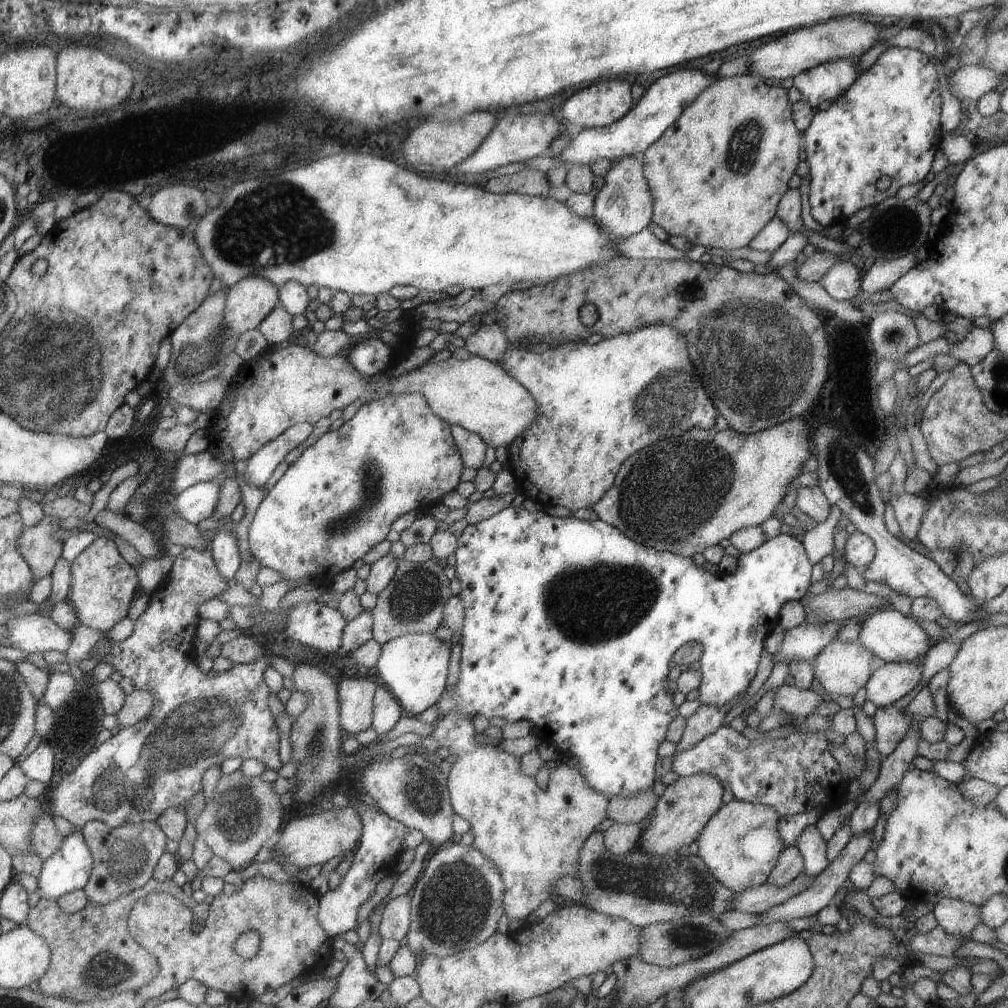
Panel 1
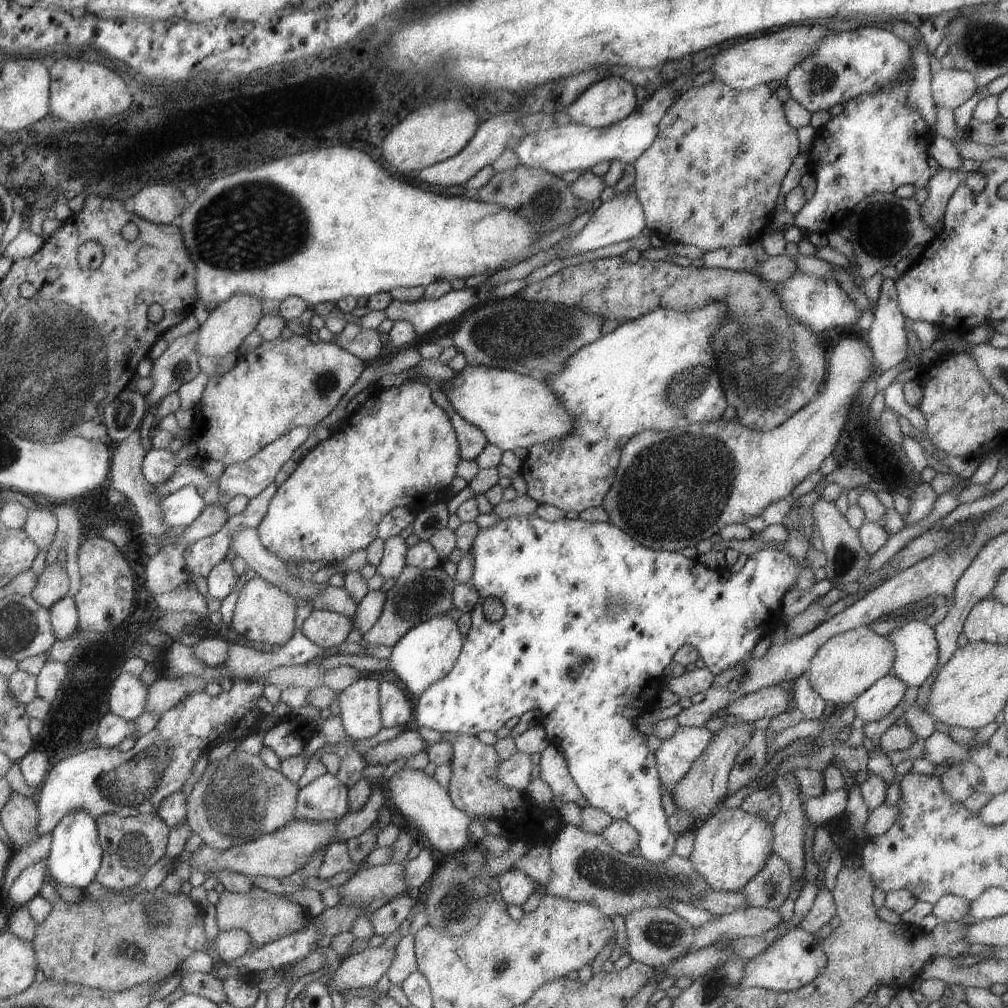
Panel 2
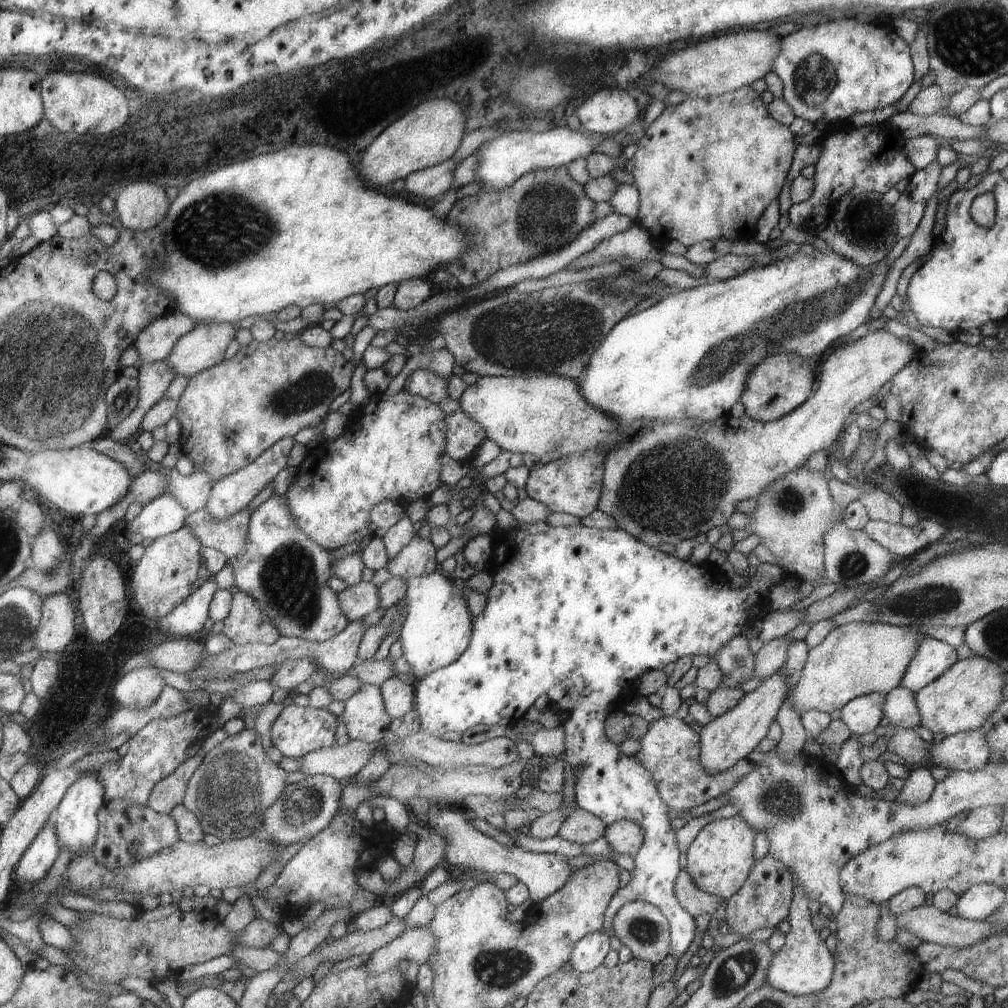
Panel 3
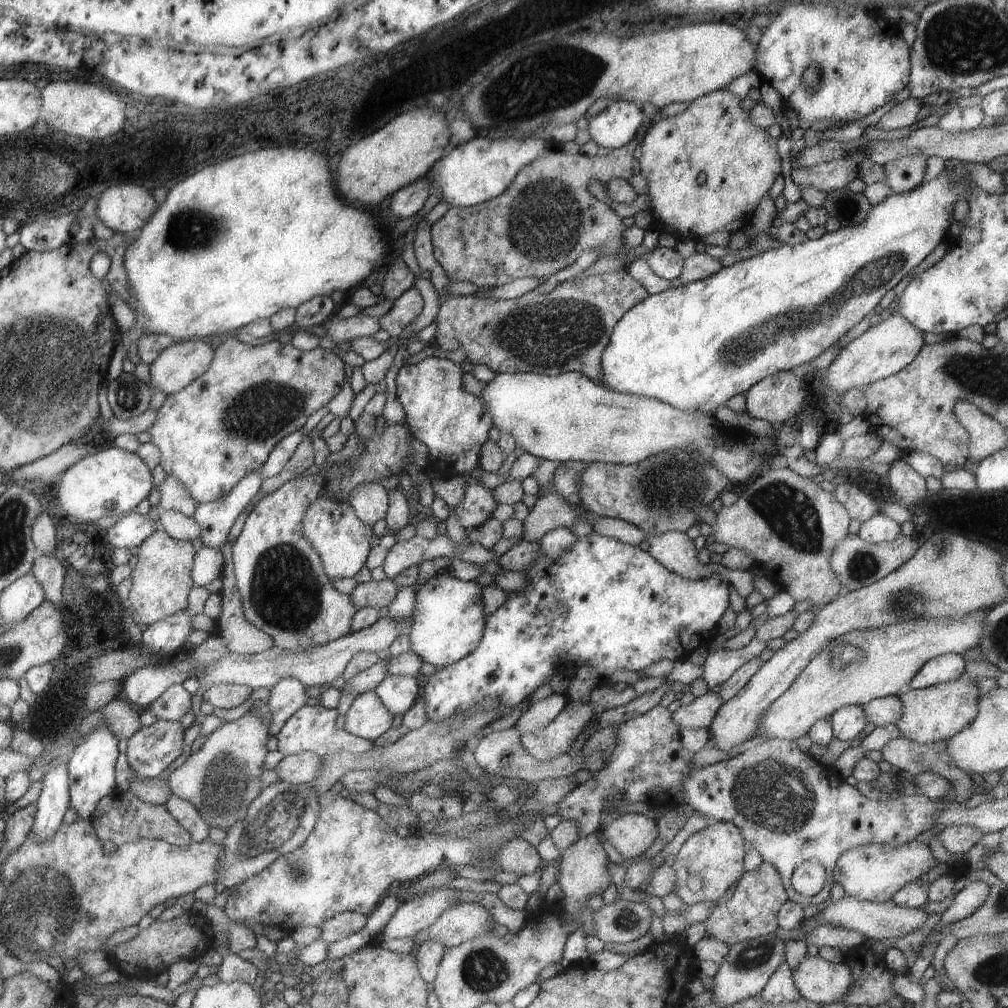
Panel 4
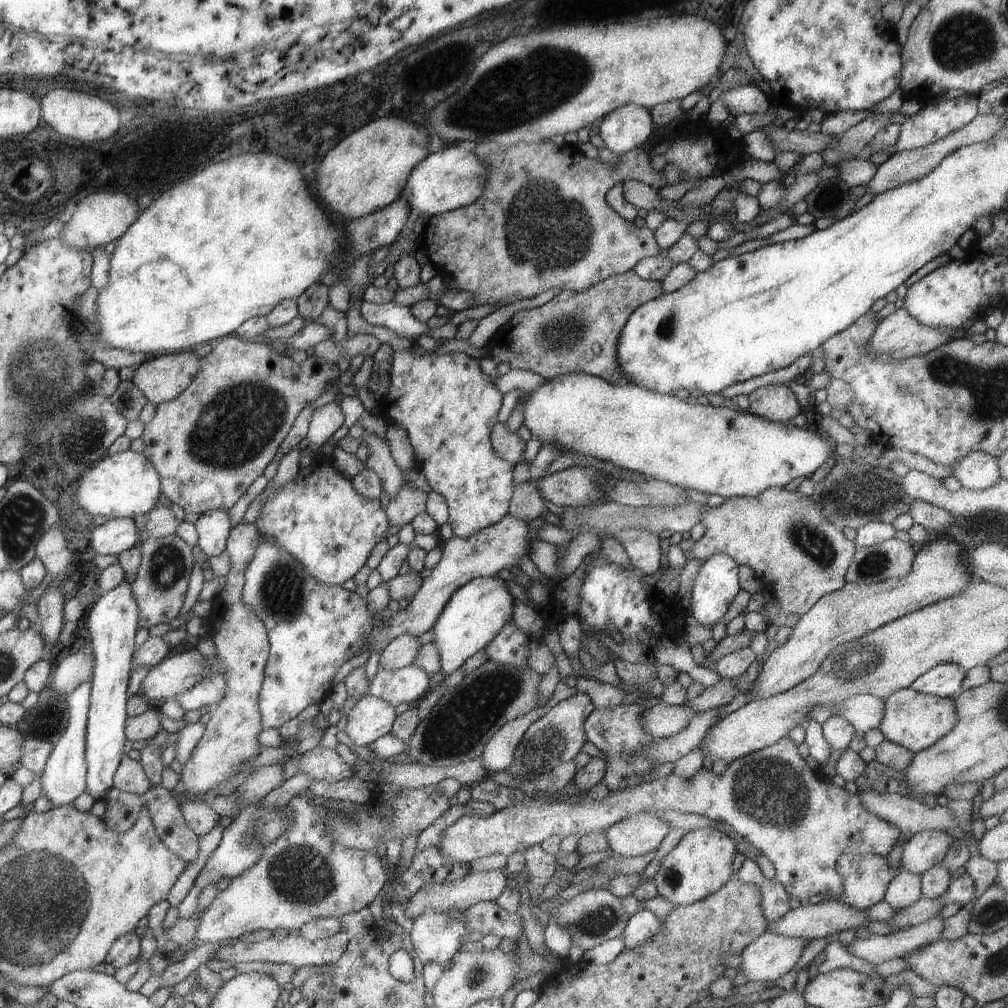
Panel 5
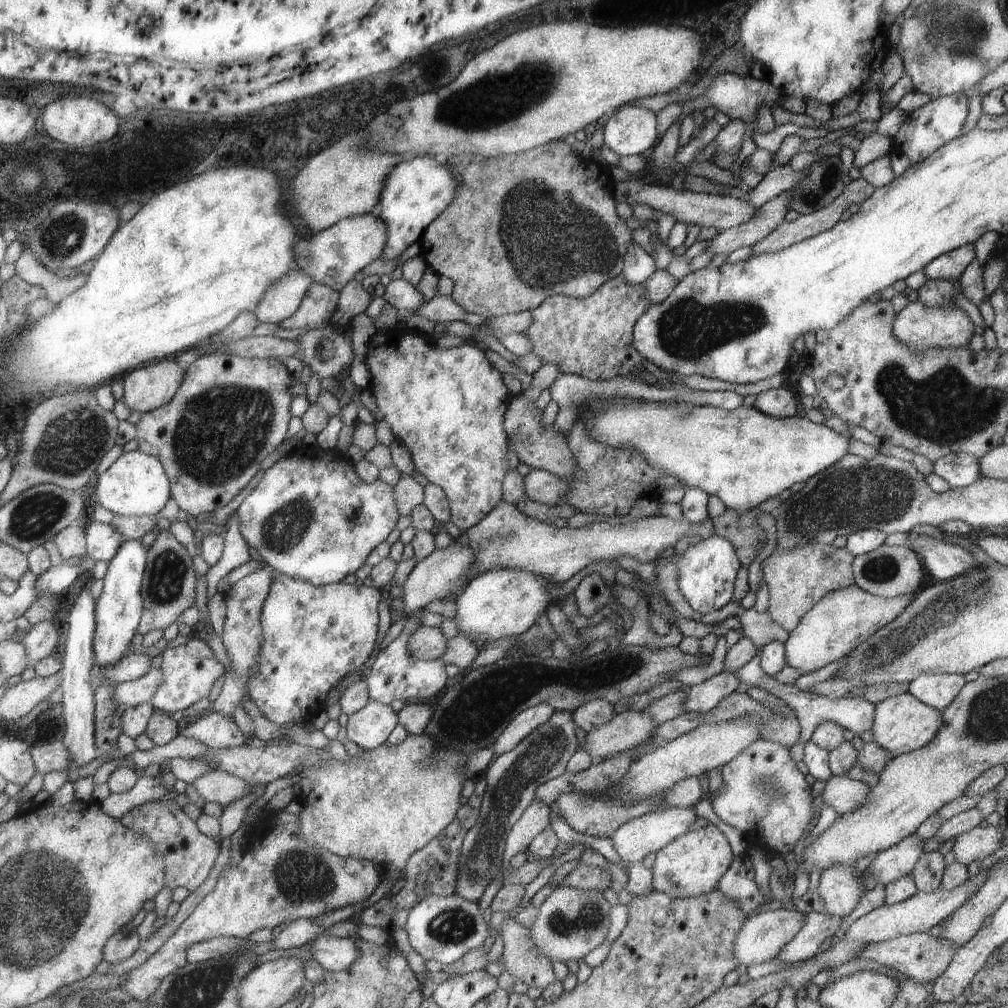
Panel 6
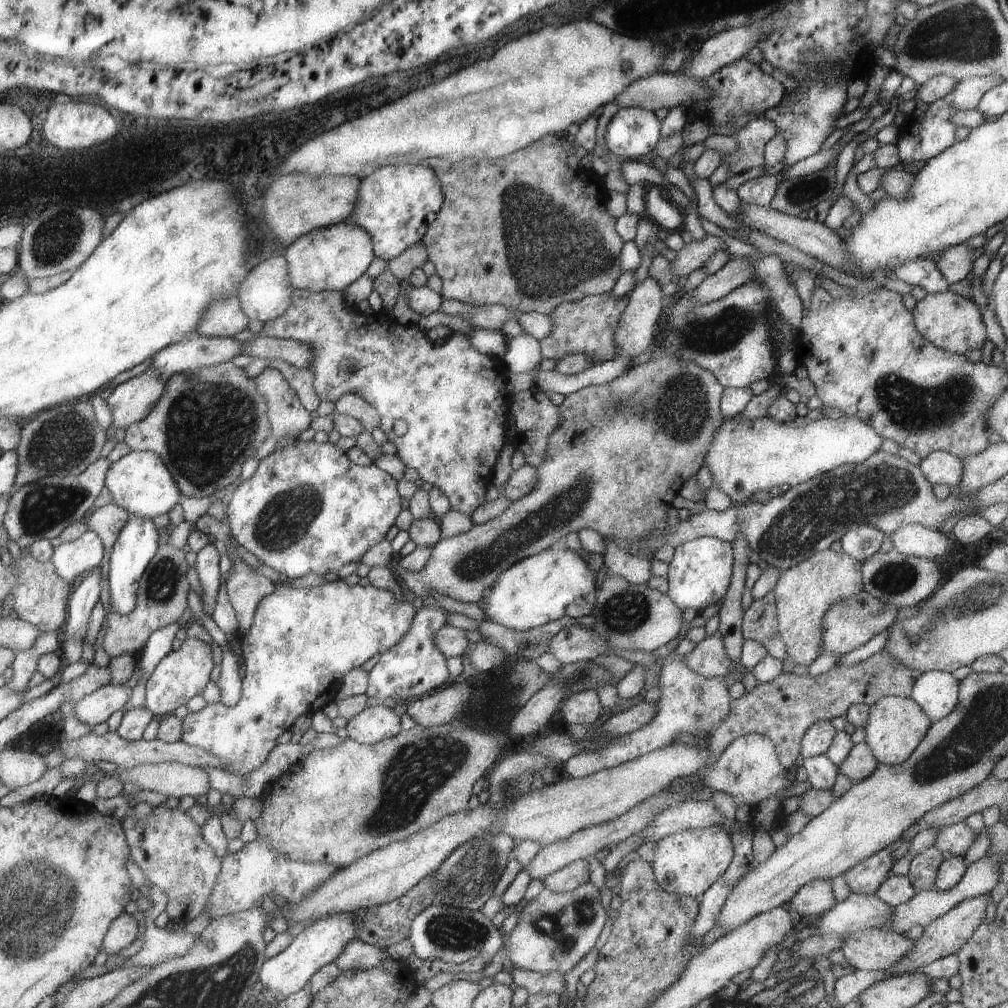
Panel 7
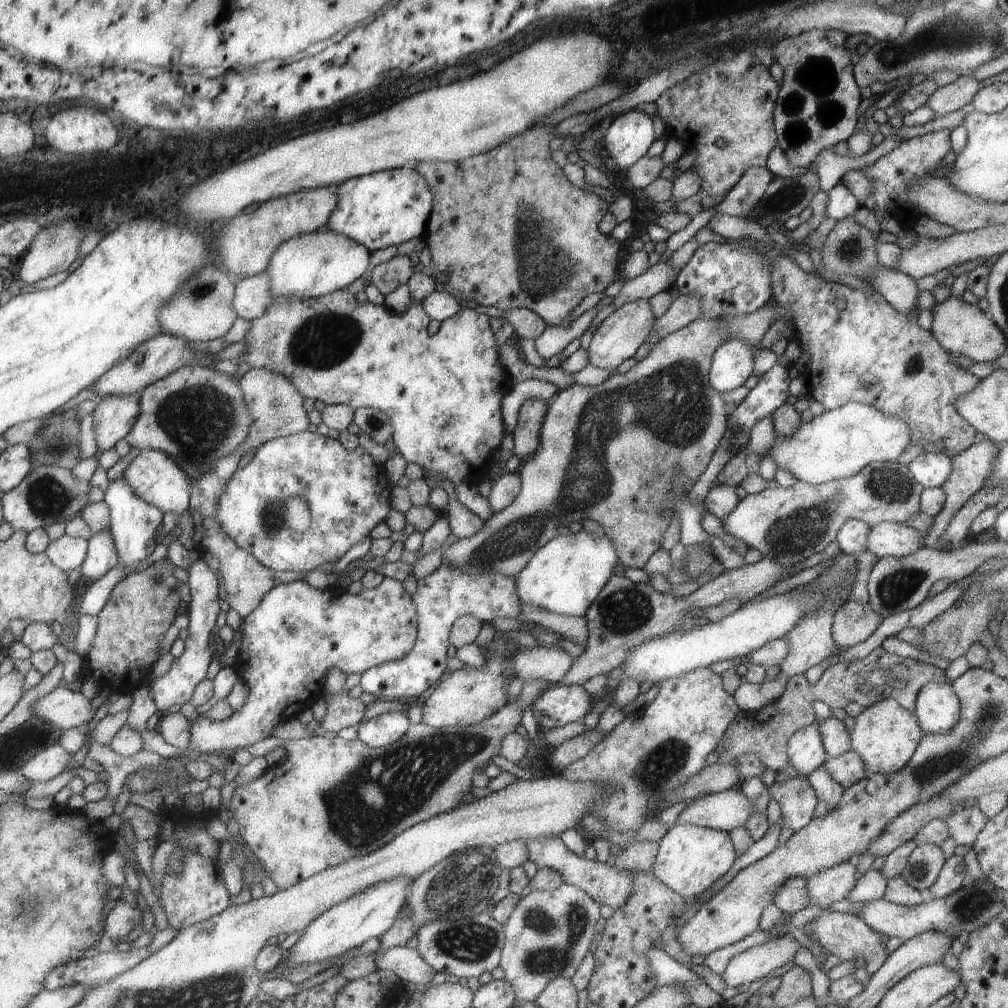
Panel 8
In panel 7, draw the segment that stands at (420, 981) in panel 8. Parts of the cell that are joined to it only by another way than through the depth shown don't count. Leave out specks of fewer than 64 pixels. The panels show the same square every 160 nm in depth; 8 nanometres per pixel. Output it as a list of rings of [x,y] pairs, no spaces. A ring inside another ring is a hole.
[[[353,937],[352,941],[347,941],[341,952],[332,960],[341,971],[347,969],[365,970],[376,967],[382,963],[382,960],[389,956],[390,949],[383,949],[373,946],[372,944],[363,942],[357,937]]]

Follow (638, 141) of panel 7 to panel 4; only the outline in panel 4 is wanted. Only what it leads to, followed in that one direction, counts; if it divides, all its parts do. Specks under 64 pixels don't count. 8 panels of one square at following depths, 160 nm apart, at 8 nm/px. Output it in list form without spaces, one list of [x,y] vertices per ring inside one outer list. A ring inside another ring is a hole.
[[[619,99],[594,116],[587,117],[587,132],[598,146],[610,150],[619,148],[635,137],[643,120],[641,112],[637,102]]]

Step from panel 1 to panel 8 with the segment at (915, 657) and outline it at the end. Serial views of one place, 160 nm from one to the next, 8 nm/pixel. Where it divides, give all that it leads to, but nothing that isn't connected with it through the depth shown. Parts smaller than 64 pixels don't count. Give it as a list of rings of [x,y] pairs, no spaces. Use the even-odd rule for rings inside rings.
[[[929,681],[918,688],[912,710],[922,734],[952,729],[960,715],[960,702],[949,681]]]

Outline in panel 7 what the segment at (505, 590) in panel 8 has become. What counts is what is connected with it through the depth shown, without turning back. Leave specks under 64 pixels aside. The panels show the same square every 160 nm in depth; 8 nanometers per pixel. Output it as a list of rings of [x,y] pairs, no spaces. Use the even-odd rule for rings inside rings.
[[[423,607],[416,611],[407,632],[379,656],[375,665],[368,672],[368,685],[364,692],[379,704],[385,698],[396,702],[408,702],[417,697],[439,690],[449,678],[446,658],[433,644],[432,634],[445,624],[445,609]]]

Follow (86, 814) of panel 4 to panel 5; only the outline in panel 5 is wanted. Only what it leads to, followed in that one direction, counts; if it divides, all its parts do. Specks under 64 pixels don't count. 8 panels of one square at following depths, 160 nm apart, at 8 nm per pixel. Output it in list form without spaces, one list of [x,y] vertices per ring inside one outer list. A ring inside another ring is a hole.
[[[125,581],[119,586],[99,595],[92,607],[84,614],[87,630],[91,636],[91,650],[94,660],[91,688],[86,716],[84,738],[84,759],[86,764],[85,792],[99,801],[103,792],[113,787],[113,775],[123,758],[125,744],[124,724],[128,717],[126,711],[127,680],[132,670],[135,630],[138,627],[138,608],[130,585]]]

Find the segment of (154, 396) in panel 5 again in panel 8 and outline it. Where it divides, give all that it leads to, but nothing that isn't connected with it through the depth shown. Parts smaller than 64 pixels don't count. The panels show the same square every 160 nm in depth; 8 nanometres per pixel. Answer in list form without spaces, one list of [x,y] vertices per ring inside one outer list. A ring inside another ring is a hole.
[[[139,394],[105,395],[97,400],[92,412],[97,447],[102,451],[113,447],[115,442],[131,430],[139,414]]]

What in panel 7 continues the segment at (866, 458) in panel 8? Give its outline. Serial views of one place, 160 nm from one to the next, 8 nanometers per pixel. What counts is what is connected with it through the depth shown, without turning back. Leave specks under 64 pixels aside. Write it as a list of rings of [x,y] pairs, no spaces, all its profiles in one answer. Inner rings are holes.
[[[845,415],[845,418],[831,419],[823,416],[814,421],[807,417],[795,417],[787,422],[775,422],[771,417],[731,417],[721,419],[717,430],[712,434],[702,466],[711,475],[713,486],[727,495],[734,505],[741,505],[752,500],[757,491],[768,491],[771,486],[793,486],[809,481],[814,476],[826,473],[839,465],[857,464],[878,450],[883,439],[869,426],[862,416]]]

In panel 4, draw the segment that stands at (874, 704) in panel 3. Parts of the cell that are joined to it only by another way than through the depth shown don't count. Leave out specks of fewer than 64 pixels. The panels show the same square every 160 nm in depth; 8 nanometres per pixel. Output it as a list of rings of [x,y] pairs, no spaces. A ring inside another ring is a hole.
[[[859,705],[838,708],[830,716],[829,724],[832,726],[833,736],[842,741],[849,741],[857,736],[868,722],[864,710]]]

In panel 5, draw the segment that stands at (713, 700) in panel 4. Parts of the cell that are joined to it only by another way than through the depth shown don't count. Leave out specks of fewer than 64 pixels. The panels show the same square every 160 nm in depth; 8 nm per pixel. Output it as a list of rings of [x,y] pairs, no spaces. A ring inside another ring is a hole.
[[[660,702],[644,715],[642,727],[653,737],[676,735],[695,713],[689,705],[666,705]]]

